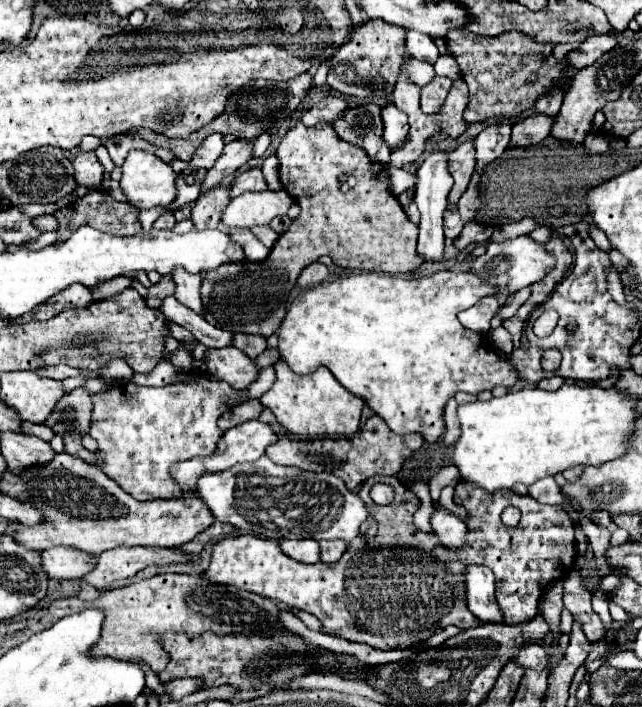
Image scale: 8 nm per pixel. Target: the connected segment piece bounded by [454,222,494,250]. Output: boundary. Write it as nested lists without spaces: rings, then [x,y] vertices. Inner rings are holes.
[[[468,222],[466,226],[464,226],[464,230],[462,230],[462,234],[456,238],[456,246],[460,248],[460,250],[464,250],[470,242],[486,242],[490,236],[492,236],[492,230],[494,228],[490,228],[490,226],[480,226],[480,224],[476,224],[476,222]]]

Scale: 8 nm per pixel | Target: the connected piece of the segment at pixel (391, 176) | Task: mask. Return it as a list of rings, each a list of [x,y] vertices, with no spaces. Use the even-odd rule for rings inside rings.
[[[388,164],[388,180],[390,180],[390,192],[394,196],[400,196],[408,186],[416,184],[416,176],[412,176],[402,168],[394,168],[390,164]]]

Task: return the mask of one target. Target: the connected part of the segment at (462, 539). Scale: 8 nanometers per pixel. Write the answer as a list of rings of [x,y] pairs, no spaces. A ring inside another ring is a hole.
[[[438,506],[438,508],[434,510],[434,514],[430,516],[430,524],[432,524],[434,534],[440,538],[442,546],[446,546],[448,550],[460,550],[460,548],[466,544],[468,528],[466,528],[466,524],[464,524],[456,514],[452,514],[450,510]]]

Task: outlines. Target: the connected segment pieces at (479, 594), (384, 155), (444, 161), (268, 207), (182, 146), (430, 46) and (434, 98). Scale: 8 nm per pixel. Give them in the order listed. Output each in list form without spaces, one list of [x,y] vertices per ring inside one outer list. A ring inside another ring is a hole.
[[[480,564],[466,566],[466,602],[468,610],[480,622],[502,622],[502,612],[494,596],[494,574]]]
[[[348,108],[336,122],[332,122],[336,134],[348,144],[360,146],[374,162],[388,164],[390,148],[382,140],[384,124],[380,116],[372,116],[366,108]]]
[[[436,150],[426,156],[418,168],[418,184],[414,202],[420,210],[420,236],[418,236],[418,254],[432,264],[444,262],[444,232],[442,232],[442,214],[446,210],[446,198],[452,188],[452,176],[448,172],[448,152]]]
[[[286,190],[278,192],[246,192],[238,198],[232,198],[222,210],[222,224],[228,228],[248,228],[256,224],[268,224],[272,218],[286,214],[292,204],[292,198]]]
[[[304,72],[304,74],[296,76],[296,78],[290,78],[290,80],[284,80],[284,82],[276,82],[276,92],[274,92],[274,84],[272,84],[270,88],[262,88],[260,94],[256,94],[256,92],[234,92],[234,94],[228,96],[226,112],[222,112],[222,116],[216,116],[216,118],[214,118],[210,124],[206,124],[202,130],[192,132],[188,138],[178,138],[178,140],[172,140],[172,142],[170,142],[166,136],[156,134],[156,132],[152,132],[152,130],[144,130],[144,128],[130,130],[128,134],[130,134],[130,136],[138,136],[138,138],[142,138],[142,140],[146,140],[146,142],[150,142],[150,144],[154,144],[154,146],[158,146],[158,148],[168,148],[168,150],[172,150],[174,156],[180,158],[180,160],[190,160],[192,154],[194,154],[194,150],[198,148],[198,144],[200,144],[206,136],[210,136],[210,134],[214,134],[214,132],[232,134],[232,136],[236,136],[238,140],[240,140],[240,138],[242,138],[242,140],[250,140],[250,138],[254,138],[254,136],[262,134],[262,132],[268,132],[268,128],[274,126],[274,120],[276,120],[278,126],[280,126],[286,118],[290,118],[290,114],[292,114],[292,112],[298,108],[298,104],[306,98],[306,94],[308,94],[308,90],[310,90],[310,84],[312,84],[312,74],[310,74],[310,72]]]
[[[414,30],[406,32],[406,52],[412,58],[424,60],[430,64],[434,64],[436,58],[440,56],[440,52],[430,36],[422,36],[422,32],[414,32]]]
[[[434,76],[432,82],[428,82],[422,88],[422,96],[420,96],[420,108],[426,114],[438,112],[438,108],[444,104],[444,98],[448,94],[452,86],[452,80],[448,76]]]

